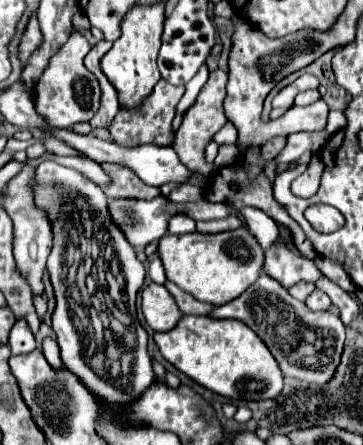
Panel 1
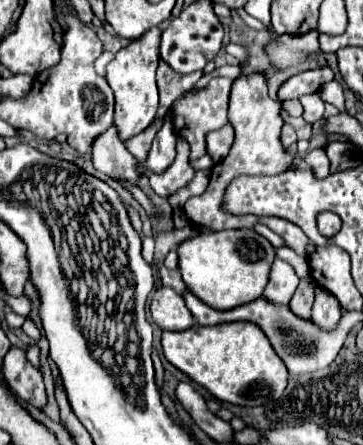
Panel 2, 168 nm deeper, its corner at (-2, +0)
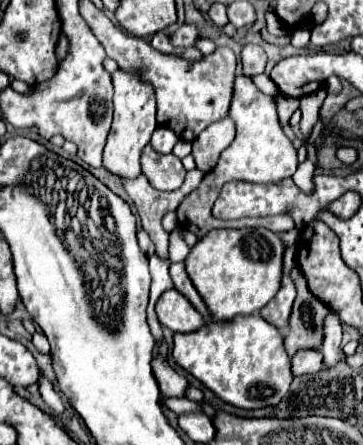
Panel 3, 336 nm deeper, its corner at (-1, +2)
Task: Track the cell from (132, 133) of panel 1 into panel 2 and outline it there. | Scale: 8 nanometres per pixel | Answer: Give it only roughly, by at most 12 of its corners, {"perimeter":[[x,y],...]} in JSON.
{"perimeter":[[165,64],[159,84],[161,120],[169,106],[189,92],[203,72],[177,74]]}

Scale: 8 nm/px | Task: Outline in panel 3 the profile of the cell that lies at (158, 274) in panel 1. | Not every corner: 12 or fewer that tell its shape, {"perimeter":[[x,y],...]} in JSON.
{"perimeter":[[182,228],[170,232],[168,258],[180,262],[190,252],[190,246],[180,234]]}

